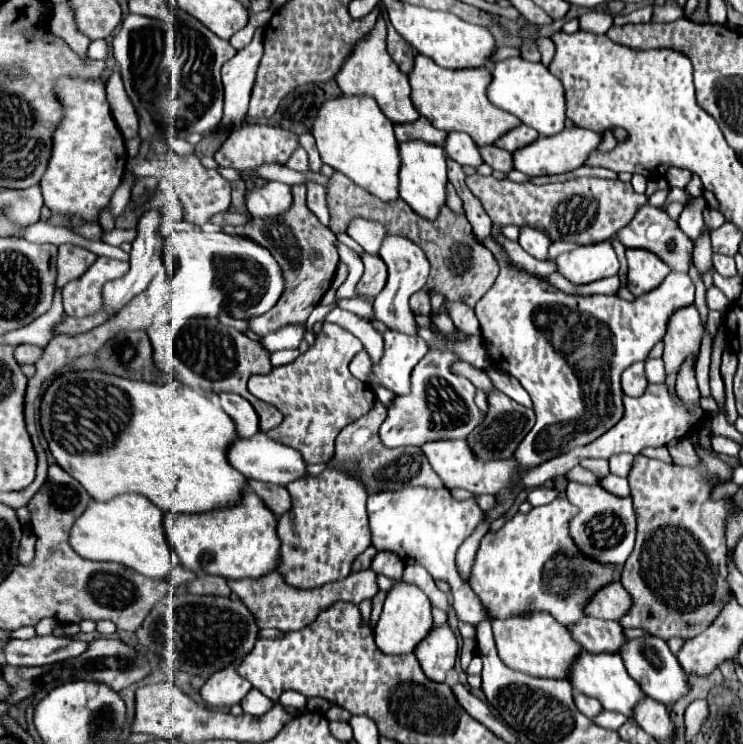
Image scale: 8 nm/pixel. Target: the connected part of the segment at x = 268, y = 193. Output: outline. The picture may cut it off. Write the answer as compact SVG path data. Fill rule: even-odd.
M268 182L264 188L252 190L246 196L246 208L254 218L280 216L288 212L290 206L292 206L292 192L290 186L282 182Z

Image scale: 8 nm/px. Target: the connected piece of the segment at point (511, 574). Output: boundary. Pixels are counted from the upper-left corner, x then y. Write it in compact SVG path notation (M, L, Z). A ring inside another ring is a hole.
M556 498L546 506L532 508L528 514L518 512L498 532L488 532L484 536L476 552L476 564L472 566L470 588L482 600L482 606L492 618L512 618L534 610L544 610L550 612L560 624L570 628L586 618L586 606L590 604L592 594L620 576L622 566L616 568L616 564L596 564L596 560L588 560L588 556L584 556L576 544L572 544L572 536L568 534L572 516L576 516L576 506L572 506L566 498Z

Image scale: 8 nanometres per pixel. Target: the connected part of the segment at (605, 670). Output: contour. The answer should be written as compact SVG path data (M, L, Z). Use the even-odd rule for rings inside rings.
M582 652L580 658L576 660L576 664L572 666L570 682L582 694L596 698L604 706L604 710L620 712L628 720L634 720L636 704L640 704L640 700L646 698L646 694L640 688L640 684L636 684L636 680L632 680L632 676L628 676L628 672L624 668L624 660L620 660L618 654L590 654L590 652Z

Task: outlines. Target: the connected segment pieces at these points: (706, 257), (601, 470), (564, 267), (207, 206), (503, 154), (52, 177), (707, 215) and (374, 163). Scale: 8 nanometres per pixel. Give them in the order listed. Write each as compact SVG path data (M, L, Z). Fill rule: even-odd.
M708 232L696 240L694 258L696 258L696 270L698 270L700 274L702 274L704 270L712 268L712 248L710 248L710 236L708 236Z
M582 460L580 466L594 472L598 478L604 478L608 474L608 460Z
M610 242L578 246L572 252L560 254L556 260L558 272L574 284L586 284L606 276L614 276L620 270L620 260Z
M192 156L176 158L172 174L170 174L170 182L182 204L184 222L200 226L200 224L208 222L212 214L218 214L218 212L224 212L230 208L230 182L224 180L216 170L204 168L198 158L196 160L192 160ZM192 208L196 210L196 214L192 214Z
M484 146L480 148L482 152L482 158L486 164L490 164L494 170L500 170L500 172L512 172L512 154L508 150L502 150L502 148L496 148L496 146Z
M60 78L56 94L64 104L64 120L54 132L52 158L40 180L44 204L52 212L96 220L98 212L110 204L114 190L122 182L128 158L124 136L112 120L102 80Z
M706 208L706 210L704 210L704 222L706 222L708 230L716 230L716 228L720 228L720 226L724 224L724 216L722 216L718 210Z
M340 96L334 100L328 100L312 126L312 136L316 138L316 146L320 152L320 158L324 164L332 166L334 170L348 176L356 186L364 188L372 196L392 202L398 200L398 172L400 172L400 150L398 140L394 138L394 124L380 112L376 100L370 100L368 96Z

